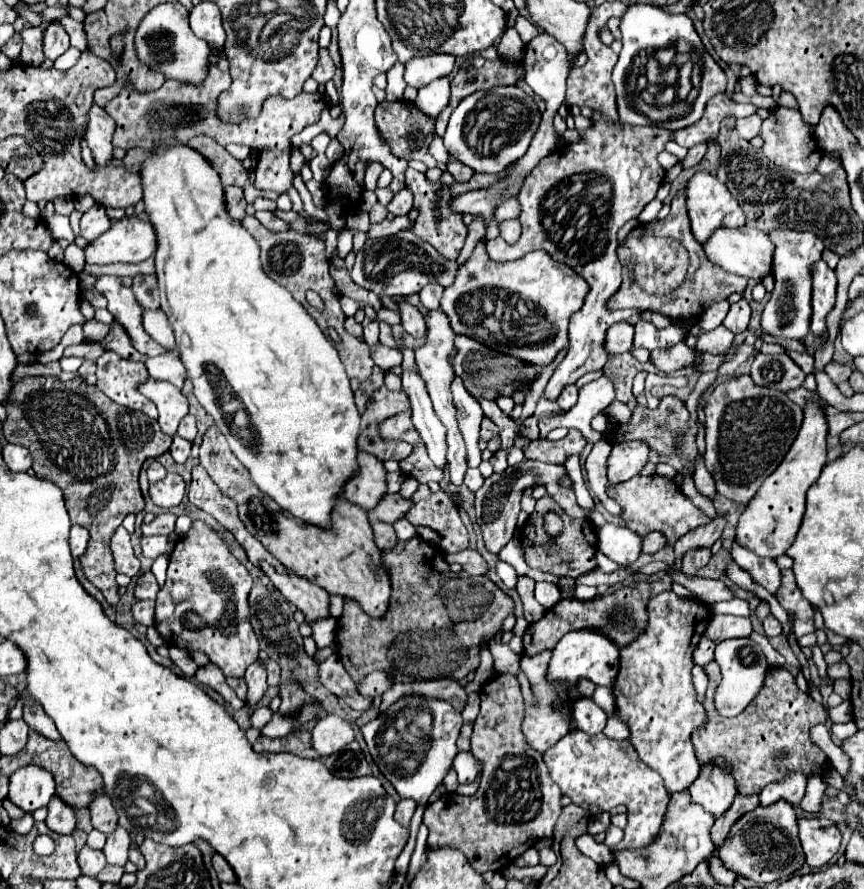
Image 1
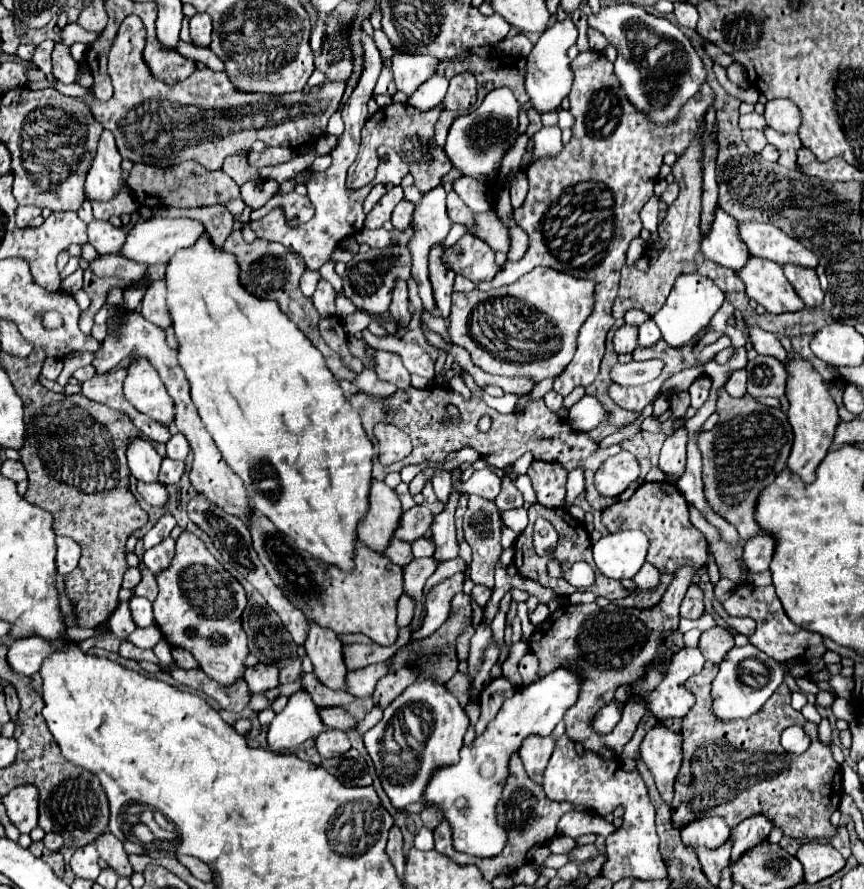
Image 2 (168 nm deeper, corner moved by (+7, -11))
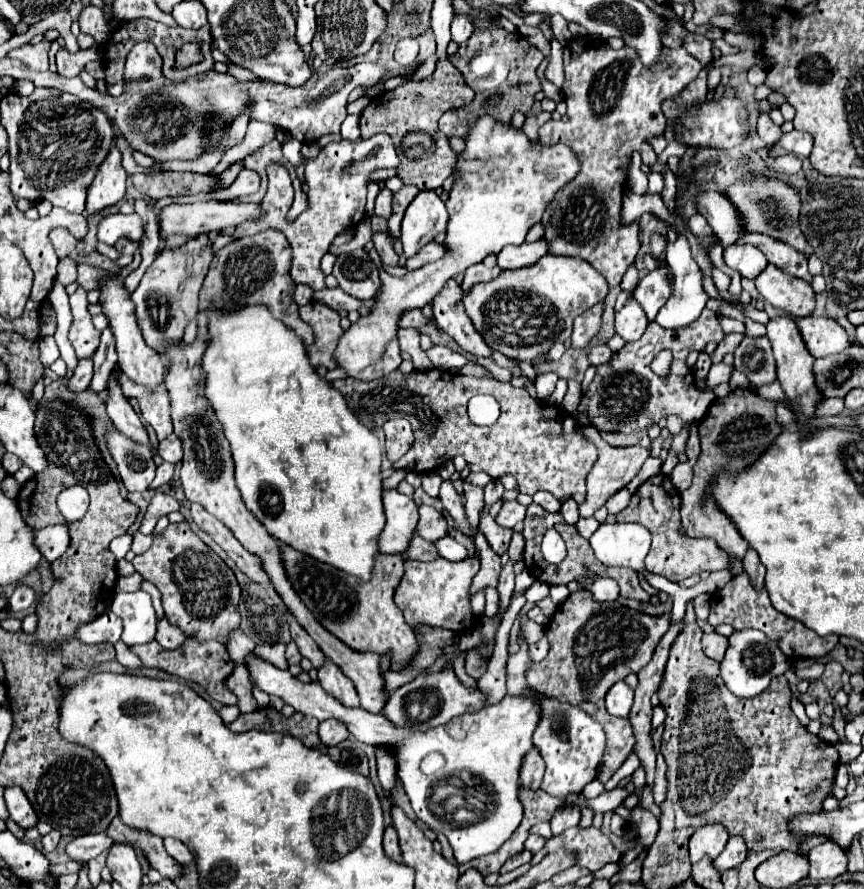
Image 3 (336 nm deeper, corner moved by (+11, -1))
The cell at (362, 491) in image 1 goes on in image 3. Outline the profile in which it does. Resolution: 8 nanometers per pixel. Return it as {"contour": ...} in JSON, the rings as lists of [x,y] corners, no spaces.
{"contour":[[[398,490],[384,492],[384,512],[386,526],[378,540],[378,548],[382,554],[400,554],[404,556],[410,548],[410,538],[416,534],[418,524],[418,504],[400,494]]]}

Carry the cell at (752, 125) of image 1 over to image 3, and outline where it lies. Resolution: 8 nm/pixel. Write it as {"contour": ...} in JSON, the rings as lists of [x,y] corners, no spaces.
{"contour":[[[766,112],[760,114],[760,118],[758,118],[758,136],[760,136],[760,140],[764,144],[770,144],[770,146],[772,144],[778,144],[778,140],[782,138],[780,126],[776,126]]]}

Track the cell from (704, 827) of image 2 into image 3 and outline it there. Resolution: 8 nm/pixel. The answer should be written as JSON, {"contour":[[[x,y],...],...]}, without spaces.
{"contour":[[[714,824],[714,826],[702,826],[694,832],[690,838],[690,862],[700,862],[702,858],[718,858],[718,854],[726,848],[728,834],[724,826]]]}

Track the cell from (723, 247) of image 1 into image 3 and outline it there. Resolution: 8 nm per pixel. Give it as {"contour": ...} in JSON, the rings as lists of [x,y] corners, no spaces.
{"contour":[[[768,264],[766,270],[754,280],[758,292],[774,306],[792,316],[804,318],[814,312],[816,294],[806,280],[794,278],[776,266]]]}

